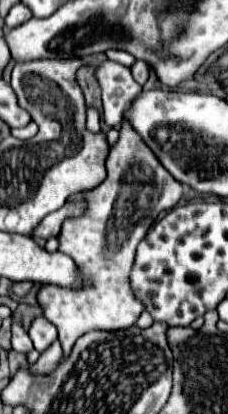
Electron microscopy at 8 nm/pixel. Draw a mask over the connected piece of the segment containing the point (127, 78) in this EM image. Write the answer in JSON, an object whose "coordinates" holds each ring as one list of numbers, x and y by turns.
{"coordinates":[[102,60,96,68,96,80,102,88,104,122,112,128,120,128,120,118,130,98,134,98,142,88,134,82,130,70,118,62]]}

